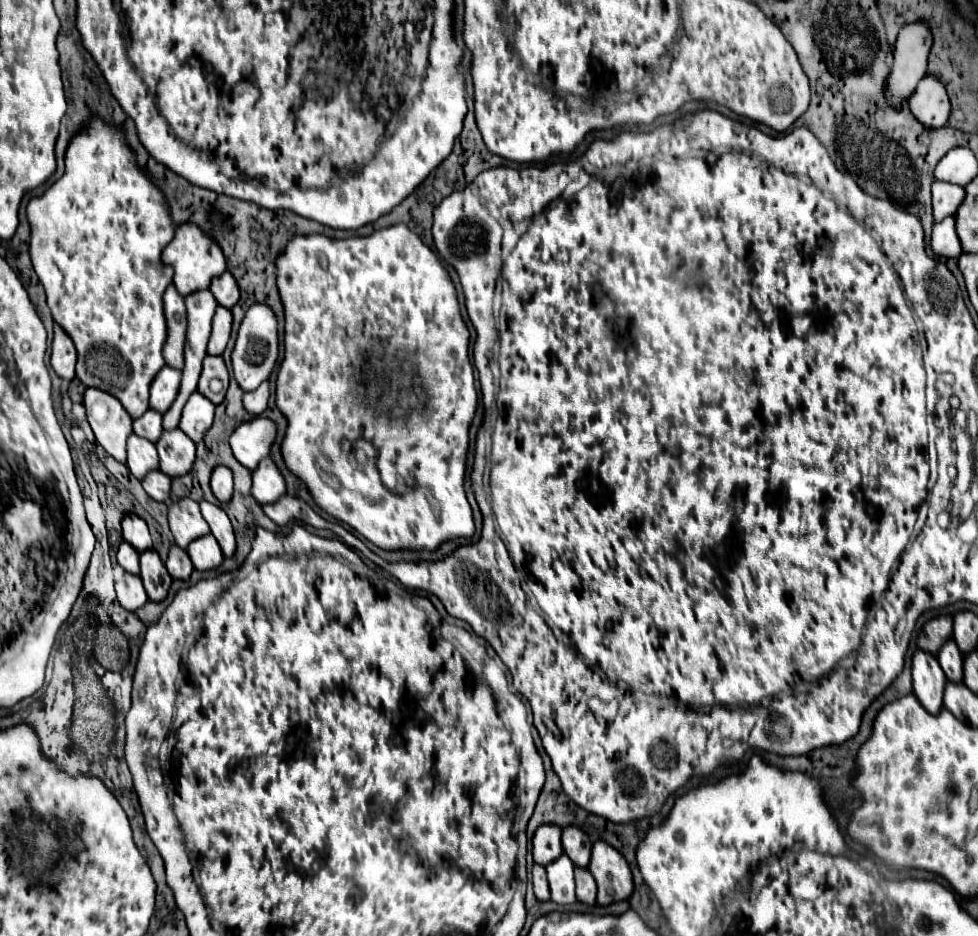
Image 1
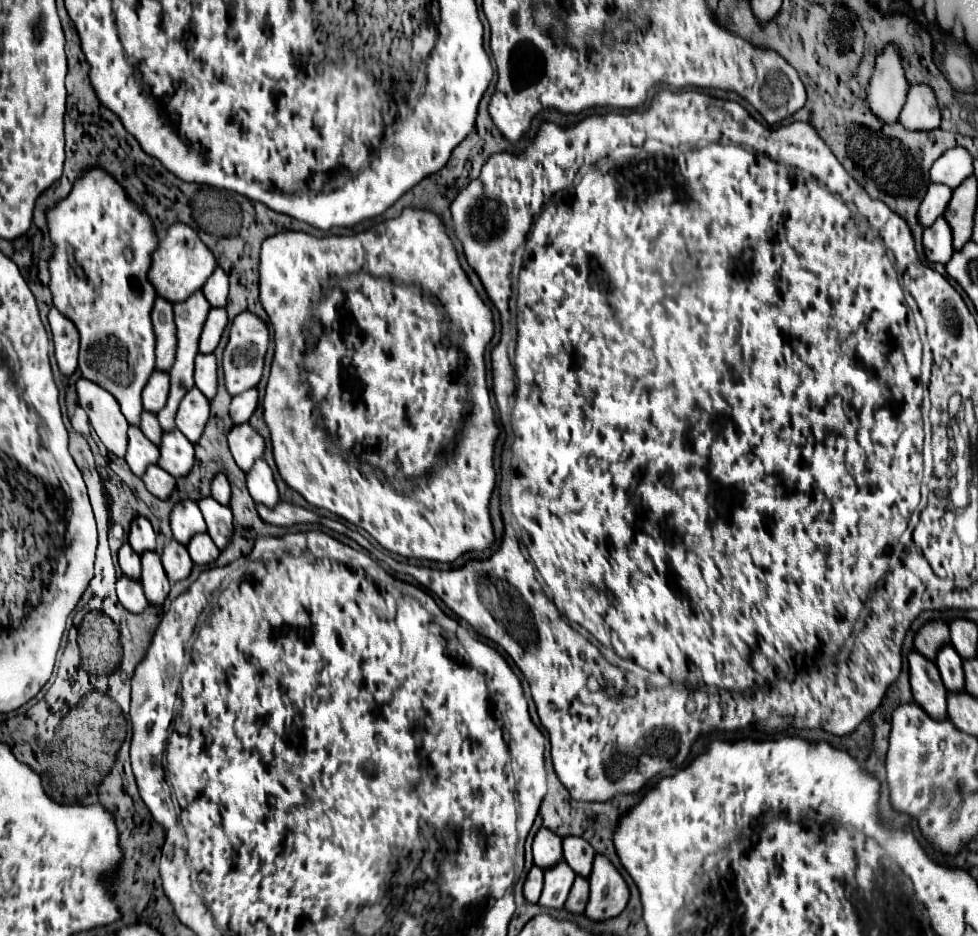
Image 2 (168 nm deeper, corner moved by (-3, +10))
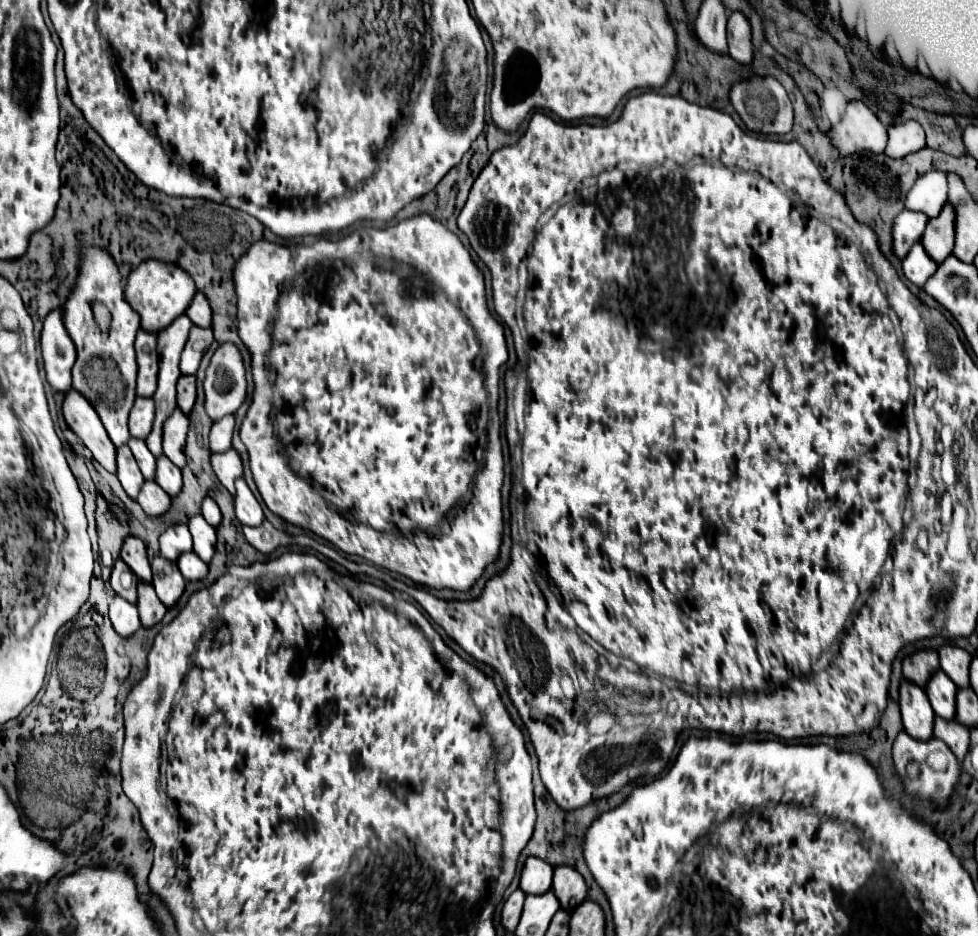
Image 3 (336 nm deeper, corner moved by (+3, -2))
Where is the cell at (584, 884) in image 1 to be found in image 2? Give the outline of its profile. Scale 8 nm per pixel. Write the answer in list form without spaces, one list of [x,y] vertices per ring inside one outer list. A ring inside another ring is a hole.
[[[576,877],[574,885],[570,889],[570,895],[568,895],[566,903],[564,903],[564,909],[570,911],[570,913],[582,913],[586,903],[588,903],[588,893],[590,893],[588,891],[588,881]]]

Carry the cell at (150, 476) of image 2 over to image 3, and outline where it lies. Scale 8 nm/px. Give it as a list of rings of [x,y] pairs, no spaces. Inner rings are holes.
[[[146,481],[140,489],[138,495],[138,503],[142,505],[142,509],[146,511],[146,515],[150,517],[160,517],[168,511],[170,507],[170,497],[158,487],[156,481]]]

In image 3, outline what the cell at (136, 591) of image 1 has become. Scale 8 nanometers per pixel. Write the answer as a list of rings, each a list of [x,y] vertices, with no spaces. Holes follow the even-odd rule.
[[[114,597],[110,605],[110,621],[120,637],[130,637],[140,629],[140,617],[134,603],[128,603],[122,597]]]

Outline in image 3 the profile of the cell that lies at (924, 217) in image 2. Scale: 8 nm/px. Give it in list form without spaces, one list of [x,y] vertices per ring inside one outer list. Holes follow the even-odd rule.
[[[902,211],[896,217],[896,227],[892,227],[892,237],[894,237],[894,253],[900,259],[904,259],[910,247],[916,241],[920,241],[928,221],[930,217],[920,211]]]

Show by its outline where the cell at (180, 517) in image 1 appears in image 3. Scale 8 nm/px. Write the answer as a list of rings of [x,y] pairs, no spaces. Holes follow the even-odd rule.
[[[172,525],[160,535],[160,555],[164,559],[176,561],[186,551],[192,551],[192,535],[188,531],[188,525]]]

